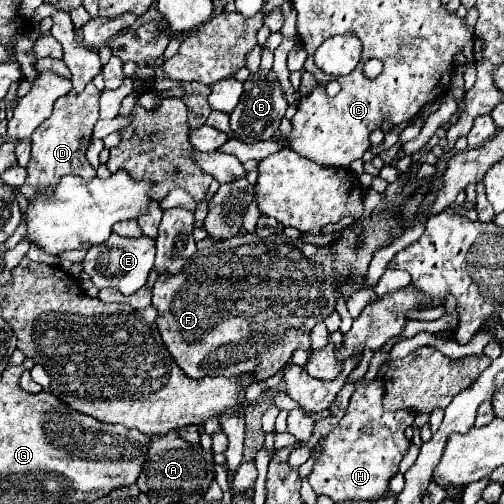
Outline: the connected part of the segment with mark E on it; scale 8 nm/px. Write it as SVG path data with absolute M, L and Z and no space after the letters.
M111 234L105 244L97 244L87 250L87 256L83 260L81 272L85 272L91 282L101 288L117 288L125 296L137 292L141 286L145 286L147 276L155 262L155 238L139 236L139 238L121 238L119 234Z

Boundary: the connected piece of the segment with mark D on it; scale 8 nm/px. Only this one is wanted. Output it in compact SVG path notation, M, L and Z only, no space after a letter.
M89 84L85 92L67 94L57 100L49 120L45 120L37 128L37 132L33 132L33 150L27 164L27 178L17 188L19 194L23 194L25 198L33 198L43 186L55 186L63 174L75 174L87 180L95 176L93 166L85 158L85 152L91 142L93 126L99 120L99 96L101 92L93 84Z

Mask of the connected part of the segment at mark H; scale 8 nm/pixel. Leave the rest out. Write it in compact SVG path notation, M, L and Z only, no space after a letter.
M375 378L371 384L361 382L349 400L349 408L339 424L329 432L321 444L321 454L309 474L309 484L319 496L329 496L333 502L341 500L377 500L389 488L389 480L397 474L399 462L409 448L405 428L415 420L415 414L407 408L397 412L385 412L381 408L383 380Z

